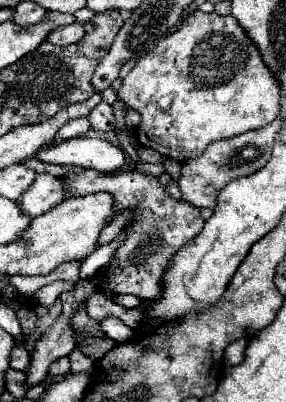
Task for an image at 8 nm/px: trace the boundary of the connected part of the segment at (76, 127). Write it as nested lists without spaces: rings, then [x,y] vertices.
[[[77,118],[77,120],[65,122],[65,124],[59,128],[59,132],[55,134],[55,138],[53,138],[53,142],[51,142],[51,144],[55,144],[55,142],[61,142],[61,140],[79,138],[79,136],[83,136],[83,134],[85,134],[89,128],[91,128],[91,126],[89,126],[87,118]]]

